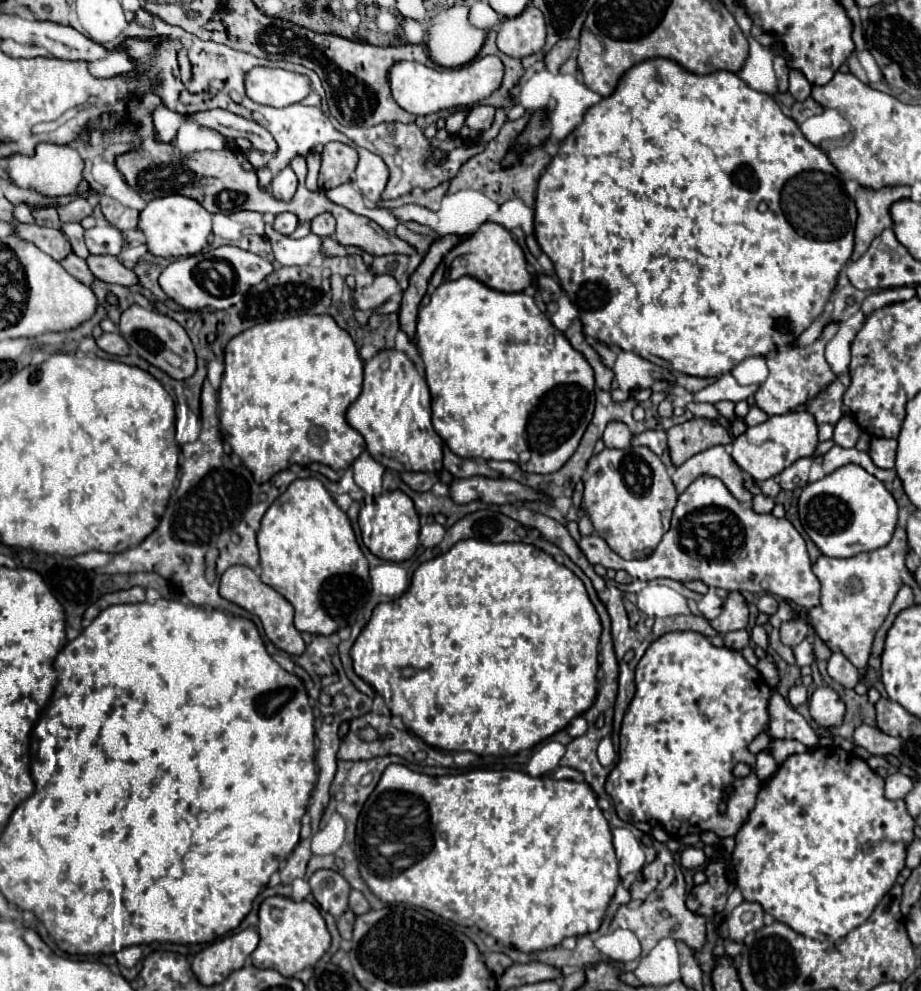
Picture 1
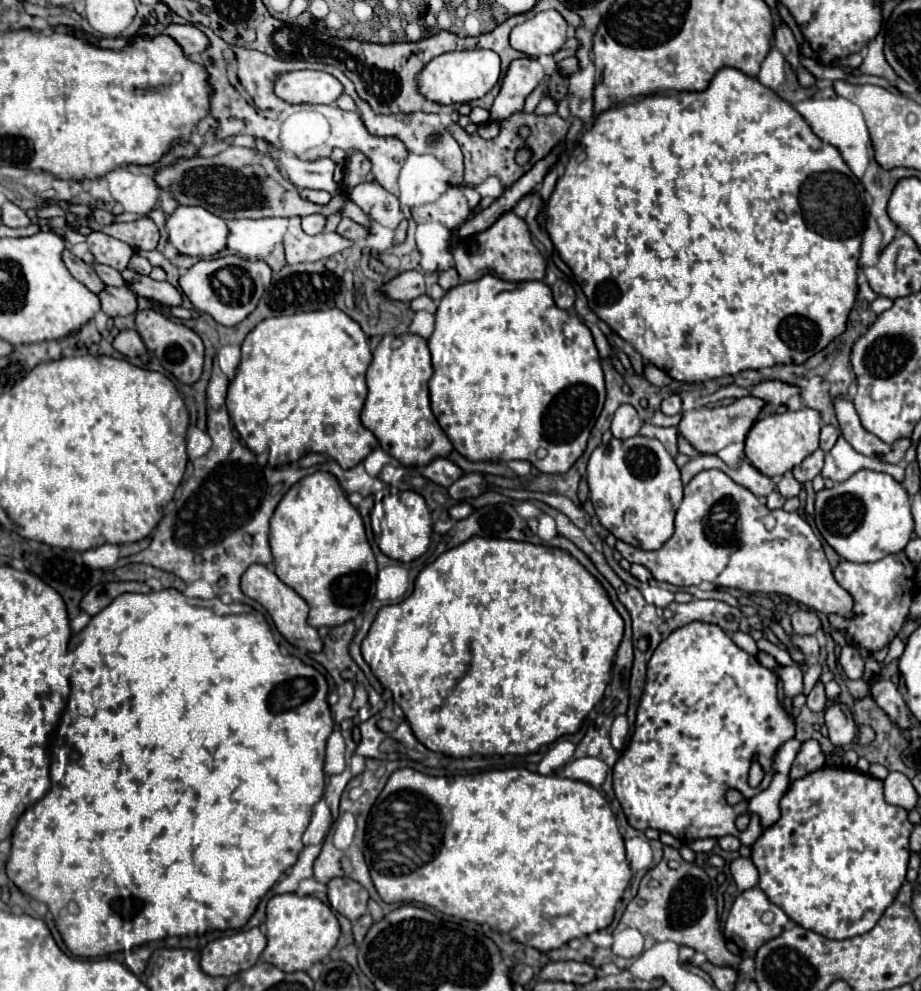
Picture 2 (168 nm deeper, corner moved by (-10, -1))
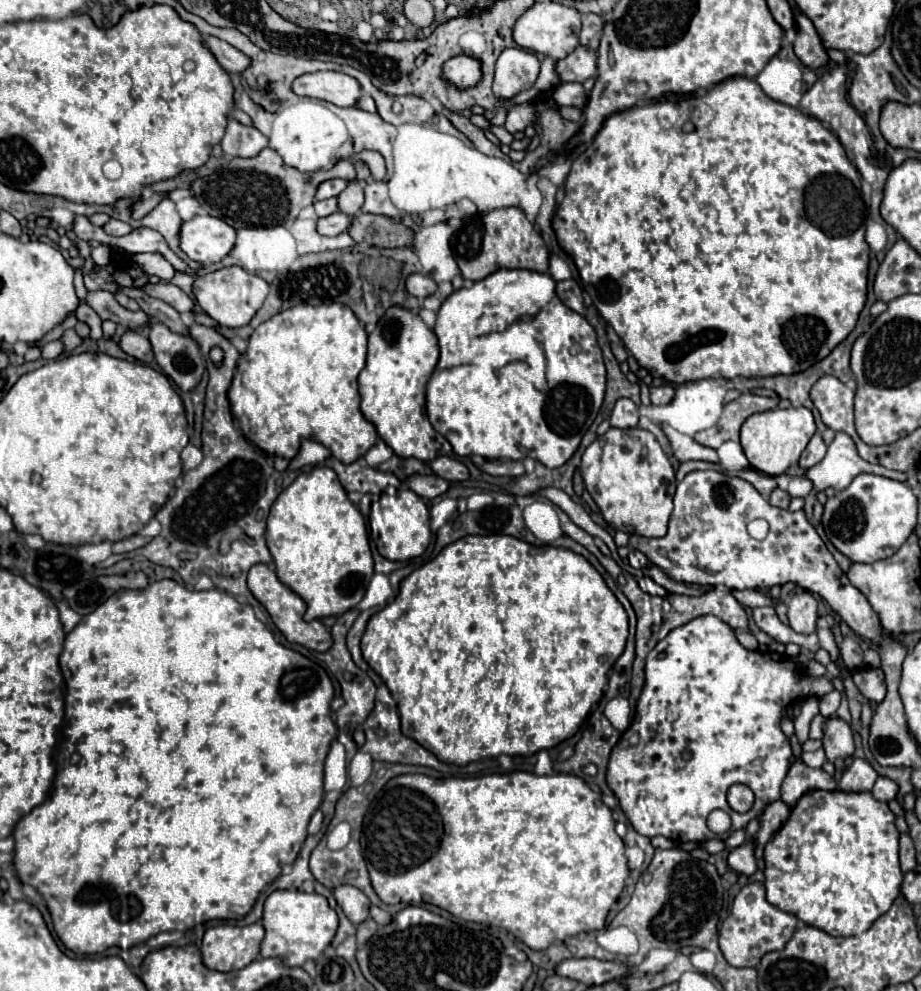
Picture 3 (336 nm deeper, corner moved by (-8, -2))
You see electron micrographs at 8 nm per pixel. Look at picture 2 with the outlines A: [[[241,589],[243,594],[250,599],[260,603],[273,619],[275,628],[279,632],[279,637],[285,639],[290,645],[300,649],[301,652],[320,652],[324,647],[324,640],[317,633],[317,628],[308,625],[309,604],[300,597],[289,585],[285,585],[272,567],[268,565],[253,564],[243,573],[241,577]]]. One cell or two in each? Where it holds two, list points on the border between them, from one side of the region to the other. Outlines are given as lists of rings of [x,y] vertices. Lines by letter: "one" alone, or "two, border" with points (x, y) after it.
A: one

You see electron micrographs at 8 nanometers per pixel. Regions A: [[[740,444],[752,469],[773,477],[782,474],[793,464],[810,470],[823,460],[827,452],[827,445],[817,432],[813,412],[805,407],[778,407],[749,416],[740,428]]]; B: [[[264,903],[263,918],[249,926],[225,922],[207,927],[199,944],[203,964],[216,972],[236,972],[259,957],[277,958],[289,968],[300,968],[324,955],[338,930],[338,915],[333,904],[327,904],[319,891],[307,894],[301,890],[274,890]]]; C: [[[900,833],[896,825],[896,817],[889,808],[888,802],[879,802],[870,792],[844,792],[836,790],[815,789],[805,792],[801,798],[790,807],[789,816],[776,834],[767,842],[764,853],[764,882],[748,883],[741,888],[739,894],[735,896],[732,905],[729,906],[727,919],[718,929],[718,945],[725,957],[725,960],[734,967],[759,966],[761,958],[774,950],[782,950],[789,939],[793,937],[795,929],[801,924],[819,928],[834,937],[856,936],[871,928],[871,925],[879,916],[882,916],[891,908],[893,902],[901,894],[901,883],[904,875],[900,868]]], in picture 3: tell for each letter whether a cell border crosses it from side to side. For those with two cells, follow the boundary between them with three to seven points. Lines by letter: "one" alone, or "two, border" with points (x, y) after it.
A: two, border (816, 431), (798, 457), (798, 463)
B: two, border (261, 920), (263, 937), (259, 945), (260, 956)
C: two, border (764, 882), (766, 898), (781, 910), (792, 913), (801, 923)

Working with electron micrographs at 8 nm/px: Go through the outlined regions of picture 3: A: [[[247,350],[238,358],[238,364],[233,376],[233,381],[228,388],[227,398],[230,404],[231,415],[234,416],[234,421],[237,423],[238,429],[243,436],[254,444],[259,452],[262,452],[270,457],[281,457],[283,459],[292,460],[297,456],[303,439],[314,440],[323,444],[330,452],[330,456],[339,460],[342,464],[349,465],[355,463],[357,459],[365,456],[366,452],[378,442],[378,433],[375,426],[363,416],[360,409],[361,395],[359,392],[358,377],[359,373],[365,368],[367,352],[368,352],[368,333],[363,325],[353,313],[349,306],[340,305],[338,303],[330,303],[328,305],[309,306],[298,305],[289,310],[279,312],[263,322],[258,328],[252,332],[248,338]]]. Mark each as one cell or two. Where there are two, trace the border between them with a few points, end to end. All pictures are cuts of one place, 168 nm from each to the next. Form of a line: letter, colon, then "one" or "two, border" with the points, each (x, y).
A: one

